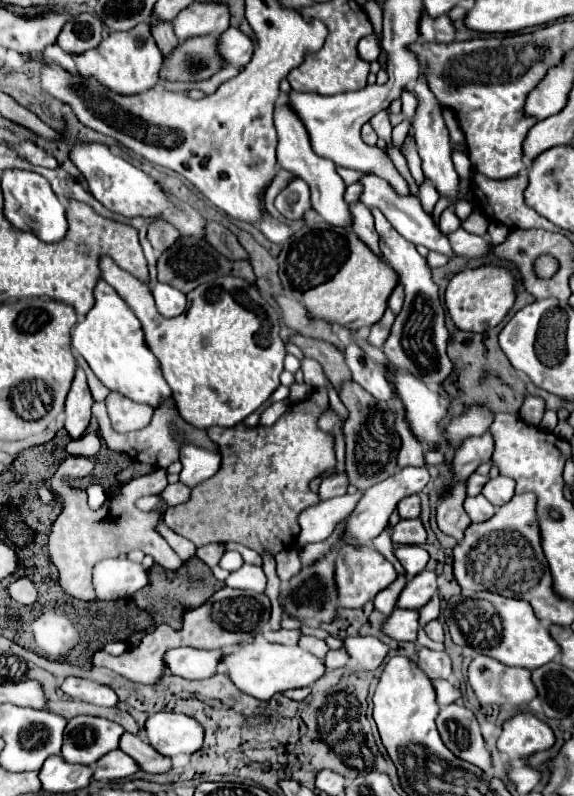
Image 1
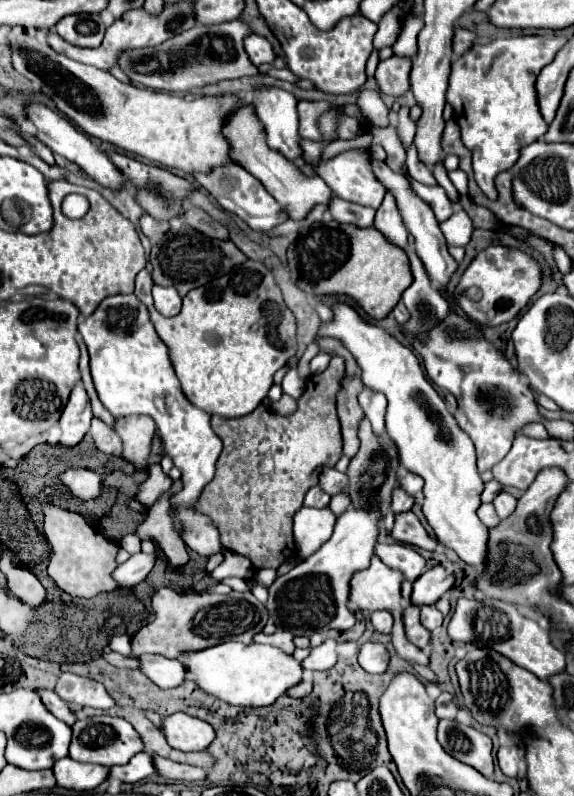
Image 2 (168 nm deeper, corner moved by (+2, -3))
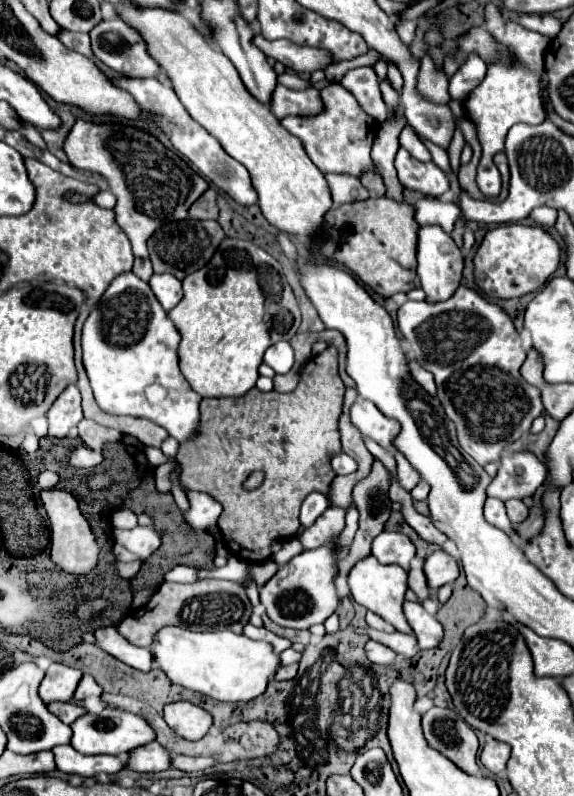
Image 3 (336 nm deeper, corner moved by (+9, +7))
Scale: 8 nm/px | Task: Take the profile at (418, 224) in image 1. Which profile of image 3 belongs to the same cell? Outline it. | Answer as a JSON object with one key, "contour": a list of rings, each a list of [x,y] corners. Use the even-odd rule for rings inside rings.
{"contour":[[[331,83],[321,91],[323,109],[313,117],[285,117],[281,125],[295,137],[303,141],[303,147],[311,161],[317,165],[321,173],[349,173],[361,177],[363,171],[373,169],[371,161],[371,145],[373,137],[379,129],[379,123],[369,117],[357,99],[339,83]]]}

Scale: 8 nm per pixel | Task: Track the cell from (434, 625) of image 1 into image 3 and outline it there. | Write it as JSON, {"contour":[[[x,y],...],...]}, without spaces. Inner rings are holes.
{"contour":[[[411,567],[411,569],[409,569],[409,589],[415,591],[423,601],[429,597],[427,577],[425,577],[423,569],[417,569],[417,567]]]}

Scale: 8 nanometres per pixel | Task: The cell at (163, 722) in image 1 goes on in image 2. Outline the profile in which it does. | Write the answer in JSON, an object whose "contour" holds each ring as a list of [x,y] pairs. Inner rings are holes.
{"contour":[[[174,713],[162,721],[166,741],[180,751],[204,751],[214,741],[214,729],[202,719]]]}

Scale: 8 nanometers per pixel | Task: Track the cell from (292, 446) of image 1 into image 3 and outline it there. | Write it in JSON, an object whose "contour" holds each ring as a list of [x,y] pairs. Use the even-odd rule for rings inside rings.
{"contour":[[[327,347],[323,353],[315,355],[307,363],[297,389],[291,393],[263,393],[257,387],[253,387],[241,397],[201,401],[201,419],[197,435],[181,443],[177,461],[183,467],[181,475],[193,477],[197,483],[195,487],[199,491],[209,493],[223,505],[223,515],[217,519],[217,525],[227,545],[237,557],[245,559],[247,563],[269,559],[271,541],[283,541],[297,533],[299,507],[303,499],[313,491],[319,491],[323,495],[329,493],[329,485],[335,477],[329,461],[335,453],[341,453],[337,421],[343,407],[343,393],[345,385],[337,371],[337,349]],[[253,471],[265,471],[265,481],[259,489],[245,491],[243,481],[247,479],[247,473]]]}

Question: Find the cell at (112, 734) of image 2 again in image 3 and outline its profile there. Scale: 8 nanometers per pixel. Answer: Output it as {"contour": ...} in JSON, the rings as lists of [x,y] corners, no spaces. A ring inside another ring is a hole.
{"contour":[[[105,707],[99,715],[87,713],[87,715],[79,717],[71,725],[71,729],[73,729],[71,745],[79,753],[85,753],[85,755],[101,755],[101,753],[107,753],[107,755],[127,755],[133,749],[143,747],[145,743],[149,743],[149,741],[155,739],[153,729],[149,727],[149,723],[143,717],[127,713],[123,709],[115,709],[115,707]],[[113,749],[127,749],[127,753],[117,753]]]}

